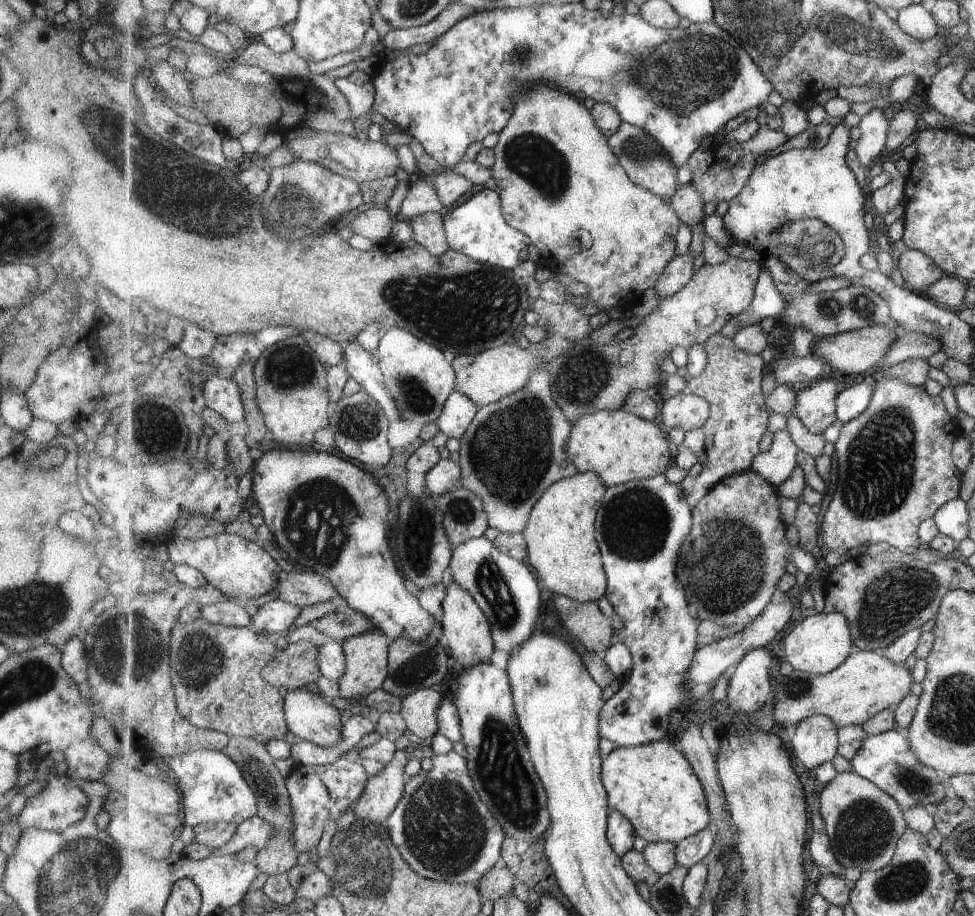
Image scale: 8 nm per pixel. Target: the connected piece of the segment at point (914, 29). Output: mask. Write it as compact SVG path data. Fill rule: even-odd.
M912 4L899 11L899 26L916 39L928 39L940 32L941 28L932 11L922 5Z

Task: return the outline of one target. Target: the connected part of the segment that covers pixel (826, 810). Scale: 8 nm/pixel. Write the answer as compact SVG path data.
M840 772L820 794L820 816L836 859L847 869L884 869L908 829L904 808L880 786L853 772Z

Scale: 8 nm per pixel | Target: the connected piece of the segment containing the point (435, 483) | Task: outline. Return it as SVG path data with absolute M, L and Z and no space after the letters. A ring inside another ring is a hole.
M441 459L427 474L427 490L433 495L444 495L462 484L463 470L460 462Z

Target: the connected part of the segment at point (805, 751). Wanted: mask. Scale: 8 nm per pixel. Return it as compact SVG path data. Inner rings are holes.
M813 715L800 722L790 739L795 756L809 770L833 760L840 745L838 726L825 715Z

